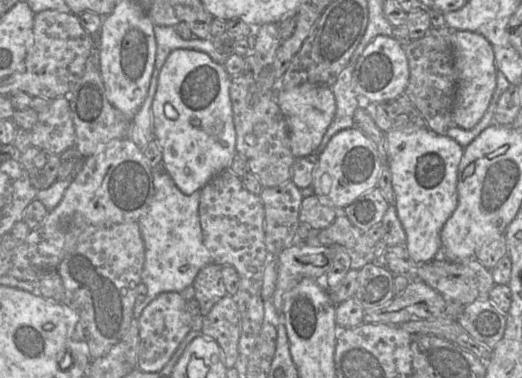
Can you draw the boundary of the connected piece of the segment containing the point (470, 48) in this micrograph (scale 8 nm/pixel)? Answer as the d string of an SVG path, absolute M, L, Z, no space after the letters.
M452 31L451 43L456 83L452 123L462 129L470 130L485 114L496 88L494 51L483 35L471 31Z

